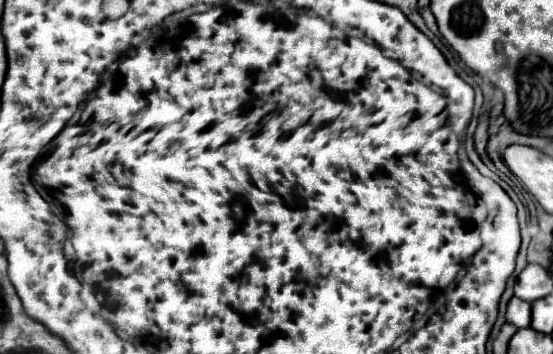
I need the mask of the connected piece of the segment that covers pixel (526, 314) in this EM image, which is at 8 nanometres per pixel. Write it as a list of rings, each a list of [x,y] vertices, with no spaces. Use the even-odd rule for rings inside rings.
[[[512,297],[508,301],[508,311],[506,311],[506,321],[516,325],[518,329],[522,327],[530,327],[530,319],[532,319],[532,305],[528,301],[522,301],[518,297]]]

